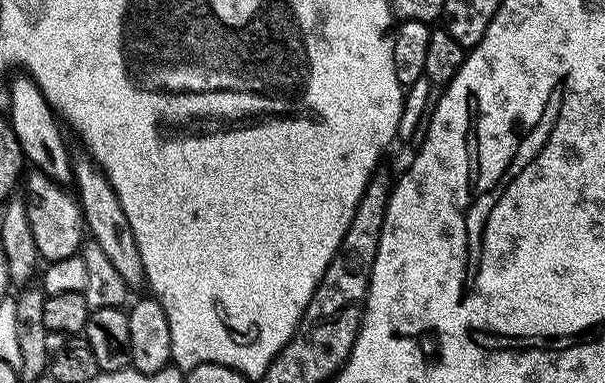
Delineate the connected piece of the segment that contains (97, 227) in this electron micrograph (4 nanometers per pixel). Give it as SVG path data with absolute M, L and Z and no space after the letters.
M74 152L72 188L75 190L77 204L81 207L81 219L85 223L88 236L107 255L115 271L123 275L130 287L144 286L145 268L143 255L139 255L139 243L135 243L135 231L131 231L131 223L127 219L127 211L123 211L123 203L119 203L119 195L115 195L115 187L111 187L109 176L101 164L90 157L88 152Z

